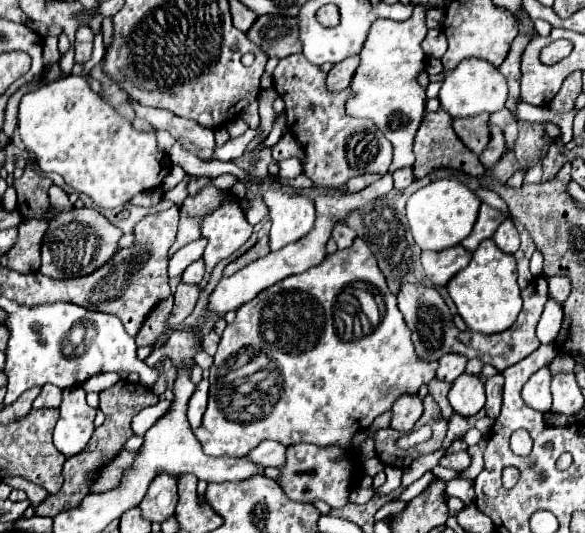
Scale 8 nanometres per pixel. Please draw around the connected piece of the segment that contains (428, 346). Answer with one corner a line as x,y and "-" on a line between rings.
545,275
535,277
523,291
523,309
517,317
517,323
513,323
507,331
495,333
495,335
481,335
481,333
471,333
471,331
459,331
453,327
451,313
443,301
443,297
433,289
433,287
421,287
421,285
401,285
401,291
397,295
399,309
405,317
407,327
413,333
413,345
415,353
423,361
439,361
445,353
459,353
469,359
479,359
483,363
493,365
497,371
505,371
509,365
519,363
525,359
529,353
533,353
541,343
535,335
535,327
539,323
539,317
543,313
543,305
547,301
547,279

